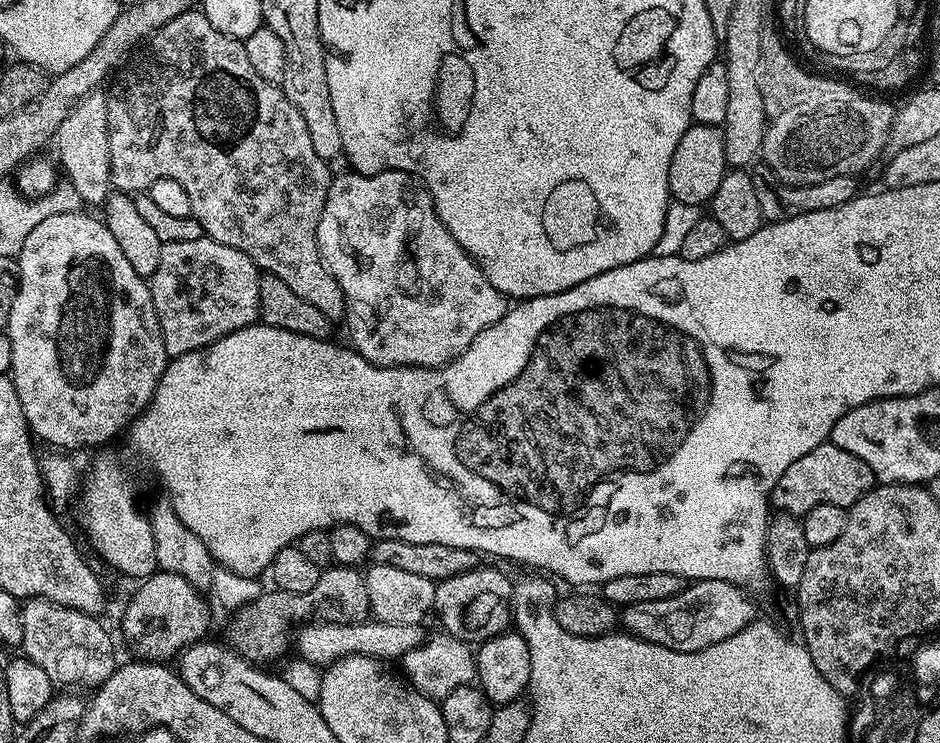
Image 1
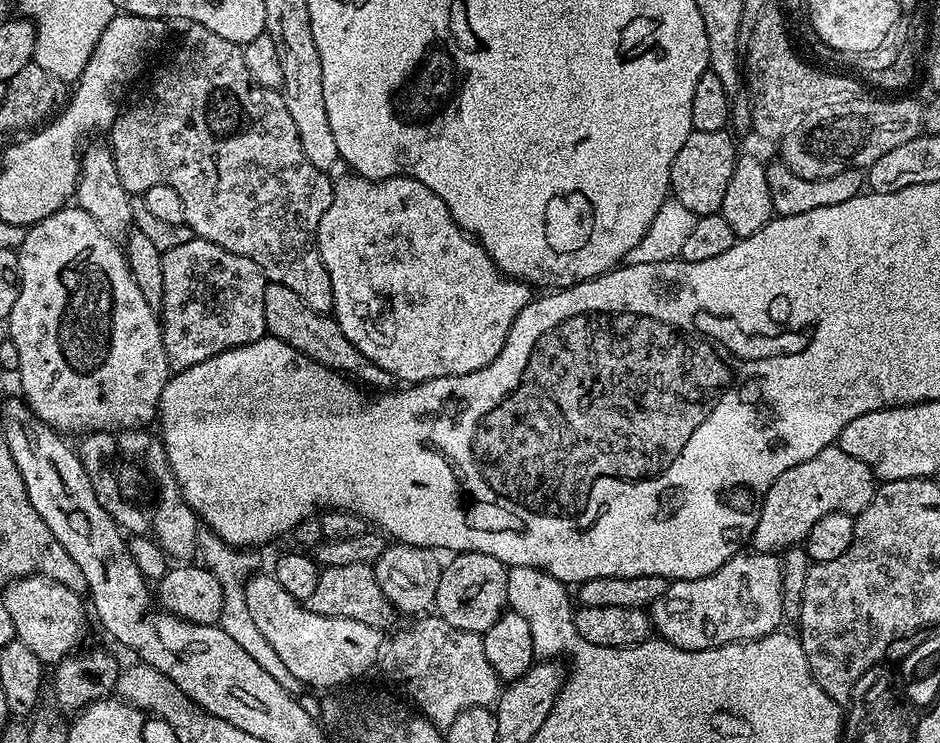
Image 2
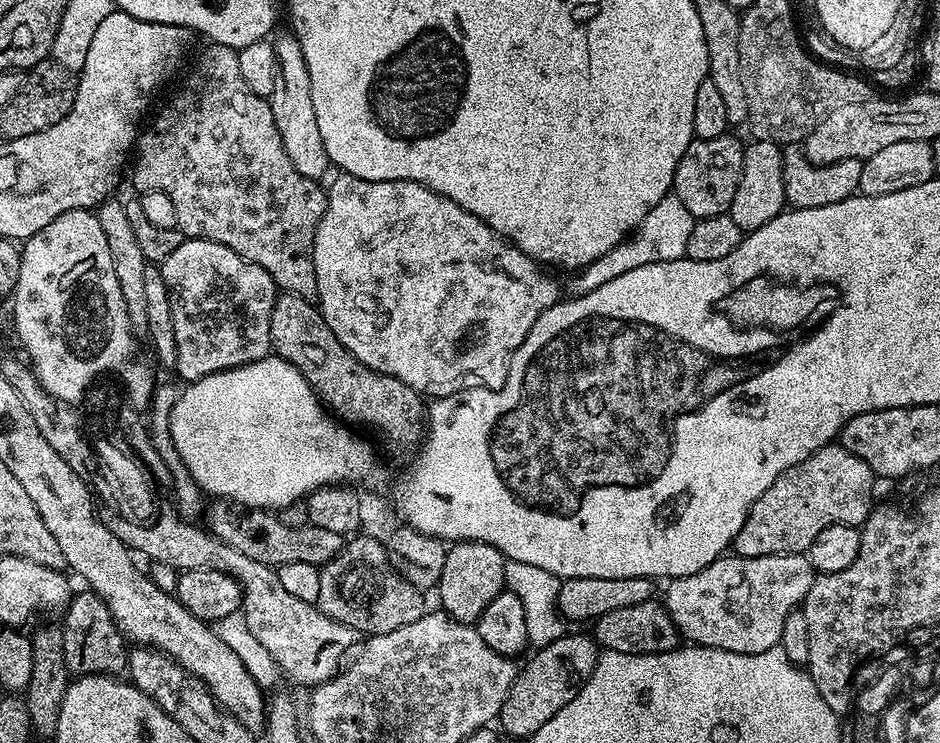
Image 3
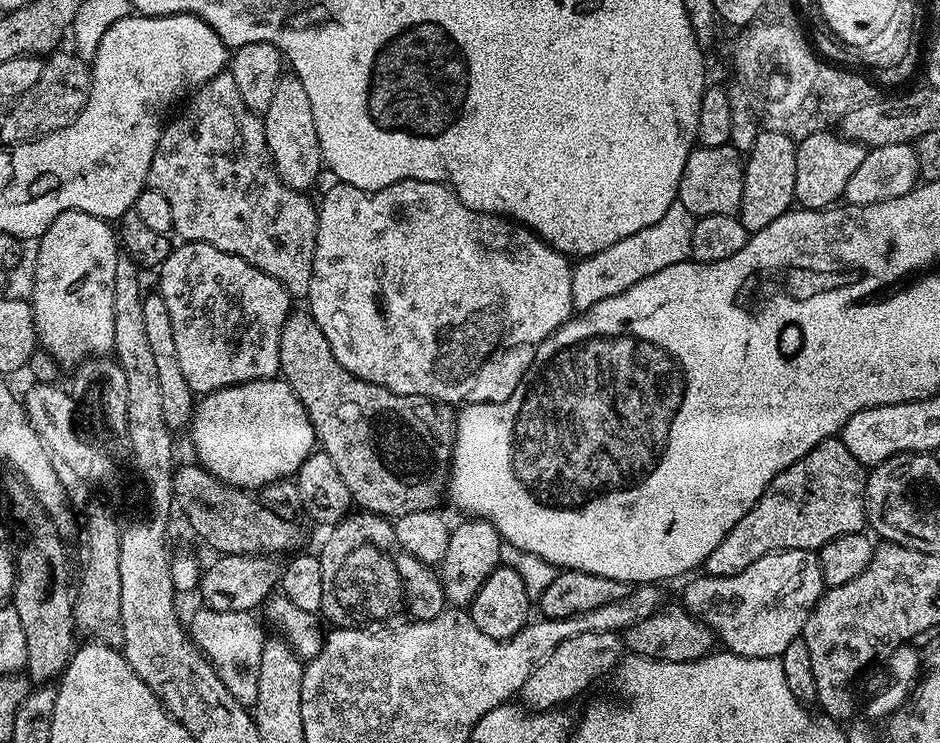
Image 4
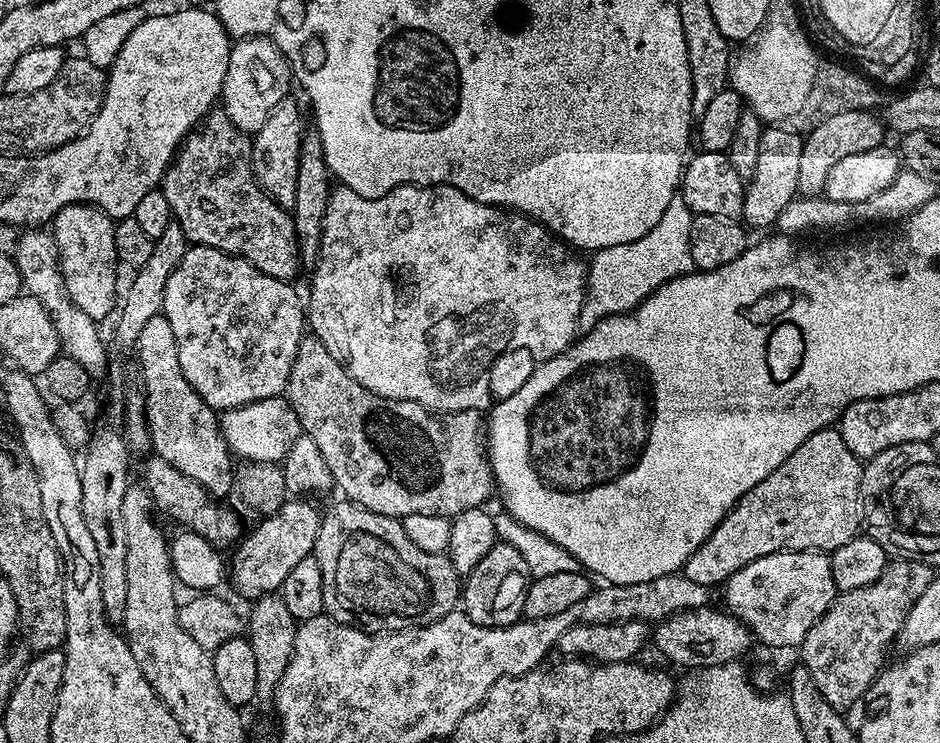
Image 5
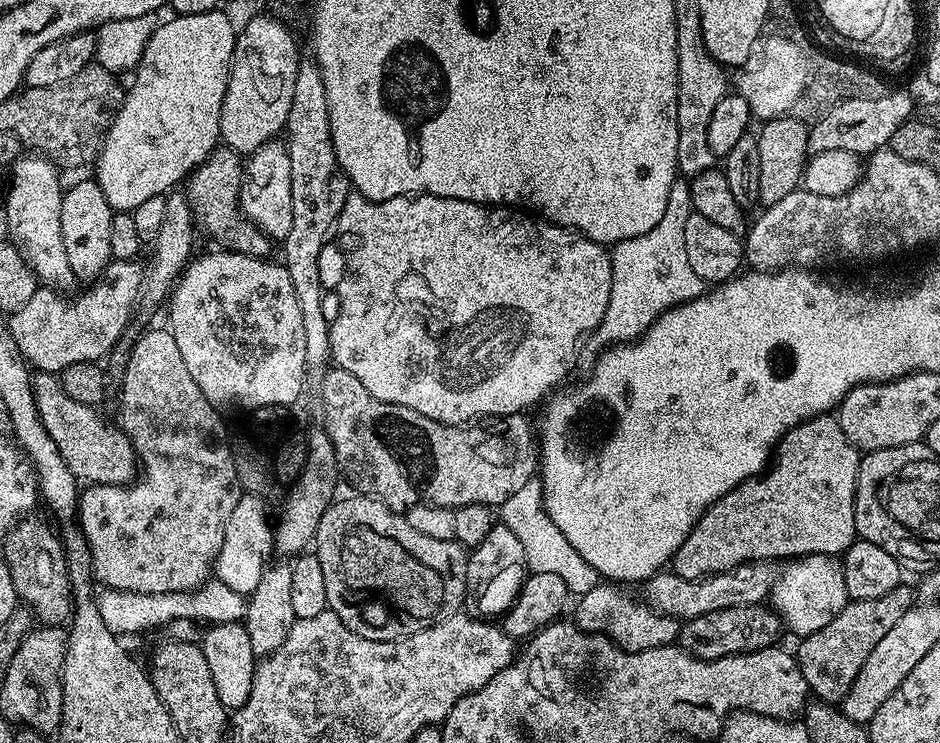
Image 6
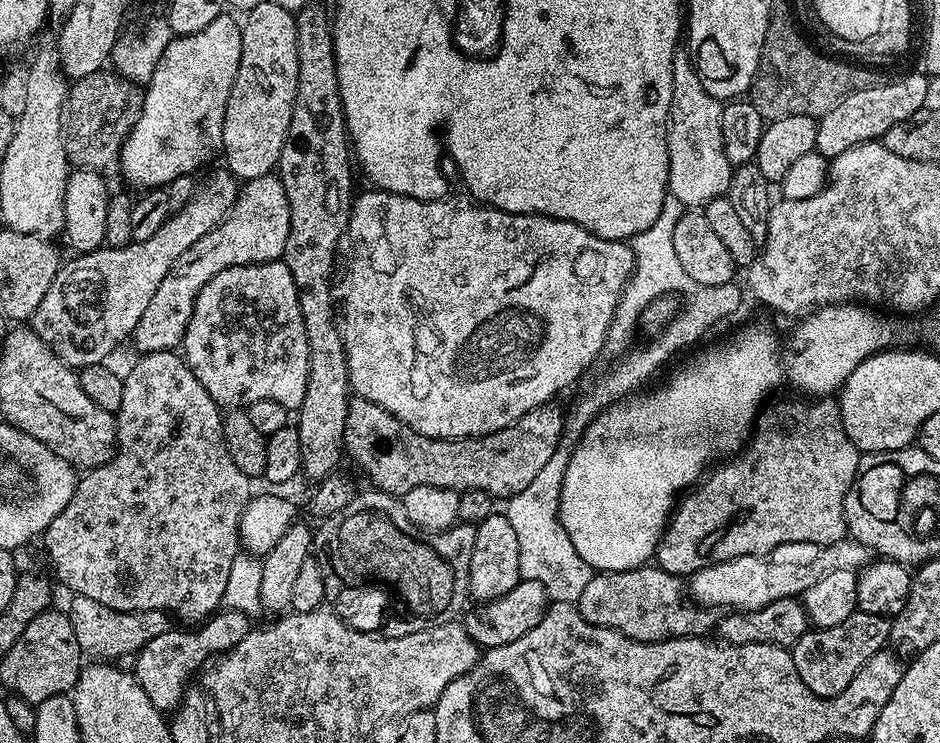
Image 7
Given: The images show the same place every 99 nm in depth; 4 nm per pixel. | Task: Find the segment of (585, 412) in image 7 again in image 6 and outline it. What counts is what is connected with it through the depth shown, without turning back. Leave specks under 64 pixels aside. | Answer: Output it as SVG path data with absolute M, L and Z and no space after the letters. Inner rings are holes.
M677 178L671 184L666 211L657 226L638 238L620 240L613 245L610 255L610 302L606 302L606 314L593 332L588 333L582 344L583 359L595 361L606 348L617 342L637 340L667 308L685 304L704 294L706 285L690 268L686 253L686 223L692 212L692 191L689 181ZM532 479L522 486L522 490L510 494L506 502L499 505L498 516L506 527L514 534L518 534L518 542L522 542L522 554L529 573L541 572L542 574L558 574L562 578L565 589L569 593L573 592L573 597L579 598L586 594L586 590L594 590L596 584L601 583L600 573L566 542L566 534L554 526L550 514L544 509L544 485L539 479Z

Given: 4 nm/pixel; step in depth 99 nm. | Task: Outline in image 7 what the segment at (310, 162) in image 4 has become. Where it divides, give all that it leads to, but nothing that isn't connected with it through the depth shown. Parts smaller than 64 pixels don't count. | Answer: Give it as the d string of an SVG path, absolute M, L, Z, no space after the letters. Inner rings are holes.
M269 174L243 181L239 185L232 209L223 222L214 226L210 234L198 238L198 242L194 242L194 246L190 246L190 250L186 250L186 254L182 254L182 258L170 266L170 274L158 282L158 290L154 290L154 298L150 298L150 306L146 306L136 327L135 351L143 354L179 349L202 286L206 286L214 274L230 266L281 259L286 250L286 238L290 238L290 198L286 198L286 186L282 186L279 175Z

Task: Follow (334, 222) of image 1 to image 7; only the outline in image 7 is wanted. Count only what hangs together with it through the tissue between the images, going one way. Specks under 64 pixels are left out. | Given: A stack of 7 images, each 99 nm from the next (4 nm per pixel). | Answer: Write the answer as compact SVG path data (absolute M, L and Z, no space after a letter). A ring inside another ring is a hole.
M368 191L372 192L364 192L361 196L359 193L353 199L352 211L348 217L346 240L347 243L352 243L352 261L348 264L348 293L344 296L344 304L342 300L342 331L344 333L346 362L348 363L348 382L351 391L359 399L374 402L378 406L382 406L382 410L390 410L390 414L394 414L394 418L406 422L406 426L418 430L418 434L426 434L430 438L438 438L439 440L471 440L473 436L485 436L491 432L502 430L506 426L518 422L522 418L522 414L534 410L539 404L549 403L553 398L556 398L552 396L558 395L563 388L570 387L595 362L596 355L599 357L603 353L604 343L610 330L610 322L614 318L614 312L620 301L620 296L631 279L632 272L635 270L635 256L632 253L631 243L622 240L598 238L593 232L587 232L585 228L578 226L574 222L555 220L549 216L537 216L530 212L503 212L487 204L481 204L472 198L467 198L468 200L448 200L449 198L415 200L409 196L399 196L393 192Z

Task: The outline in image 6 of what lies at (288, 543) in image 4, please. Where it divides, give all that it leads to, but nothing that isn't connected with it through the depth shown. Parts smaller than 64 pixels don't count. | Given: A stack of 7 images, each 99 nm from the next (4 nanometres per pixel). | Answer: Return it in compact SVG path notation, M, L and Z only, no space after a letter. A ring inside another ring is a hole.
M36 372L32 378L32 389L38 406L38 418L42 426L46 426L46 434L54 438L54 446L58 446L58 454L62 454L62 460L66 466L70 466L70 474L74 474L77 481L85 485L94 484L130 484L138 475L138 461L136 451L130 442L128 435L115 423L112 424L104 416L99 416L97 409L91 404L74 402L66 390L62 390L59 375L51 372Z

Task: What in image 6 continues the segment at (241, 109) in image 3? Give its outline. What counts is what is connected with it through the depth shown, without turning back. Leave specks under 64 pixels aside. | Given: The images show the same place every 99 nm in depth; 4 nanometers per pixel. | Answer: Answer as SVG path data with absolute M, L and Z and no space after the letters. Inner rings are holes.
M227 146L215 148L186 181L186 195L188 205L192 207L192 218L195 227L203 235L205 232L210 239L217 240L221 249L268 258L273 255L274 241L265 232L255 228L249 220L242 218L239 203L240 183L243 177L241 153Z

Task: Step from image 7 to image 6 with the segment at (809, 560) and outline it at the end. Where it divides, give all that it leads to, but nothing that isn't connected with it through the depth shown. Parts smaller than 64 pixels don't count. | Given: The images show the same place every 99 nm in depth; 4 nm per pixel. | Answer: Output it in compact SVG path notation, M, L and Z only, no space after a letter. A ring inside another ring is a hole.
M768 562L740 564L737 568L704 576L701 580L687 580L671 570L661 570L643 581L642 596L651 608L657 608L667 616L675 616L681 622L693 620L702 614L714 614L714 610L726 610L730 606L764 604L772 591L772 568L773 565Z

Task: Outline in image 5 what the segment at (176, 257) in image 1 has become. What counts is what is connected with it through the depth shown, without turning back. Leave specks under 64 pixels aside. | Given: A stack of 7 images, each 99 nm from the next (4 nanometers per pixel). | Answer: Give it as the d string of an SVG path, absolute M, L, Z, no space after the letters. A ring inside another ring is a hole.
M189 247L182 262L174 266L174 274L170 274L170 282L166 282L162 315L174 329L178 366L182 366L186 382L190 382L206 406L223 414L231 408L277 398L287 389L298 346L306 335L306 304L301 293L299 296L292 287L289 281L262 274L262 270L239 256L213 248Z

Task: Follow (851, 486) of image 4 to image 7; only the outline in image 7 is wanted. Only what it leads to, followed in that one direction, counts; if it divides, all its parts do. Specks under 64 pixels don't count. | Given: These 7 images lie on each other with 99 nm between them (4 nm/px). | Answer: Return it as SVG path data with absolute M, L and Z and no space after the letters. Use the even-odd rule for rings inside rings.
M796 399L800 400L765 407L742 451L717 463L695 487L679 497L656 547L654 560L659 568L671 576L691 578L695 572L711 564L742 558L746 554L761 556L774 550L774 546L790 542L833 544L845 539L848 527L844 503L862 453L846 434L840 406L835 399Z

